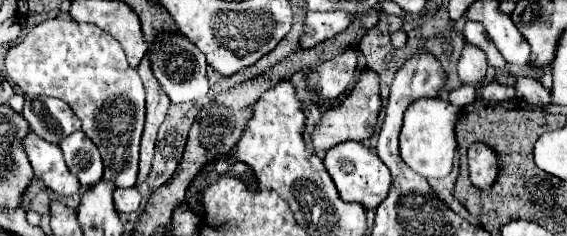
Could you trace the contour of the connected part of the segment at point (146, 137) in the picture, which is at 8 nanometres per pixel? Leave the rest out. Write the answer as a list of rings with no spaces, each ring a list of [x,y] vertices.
[[[144,58],[140,62],[138,74],[140,74],[144,88],[146,88],[146,124],[144,124],[144,134],[142,134],[142,142],[140,142],[140,170],[138,170],[136,186],[140,186],[150,174],[156,134],[158,134],[158,128],[164,122],[164,116],[166,116],[168,106],[170,106],[168,96],[164,94],[164,90],[160,90],[160,84],[156,82],[156,78],[150,70],[148,58]]]

